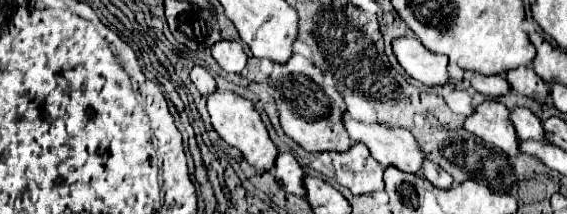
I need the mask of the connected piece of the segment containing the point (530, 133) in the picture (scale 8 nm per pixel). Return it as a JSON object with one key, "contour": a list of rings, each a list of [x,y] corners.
{"contour":[[[513,108],[511,110],[511,122],[517,130],[517,136],[521,140],[537,140],[543,142],[545,140],[545,130],[541,120],[527,108]]]}

